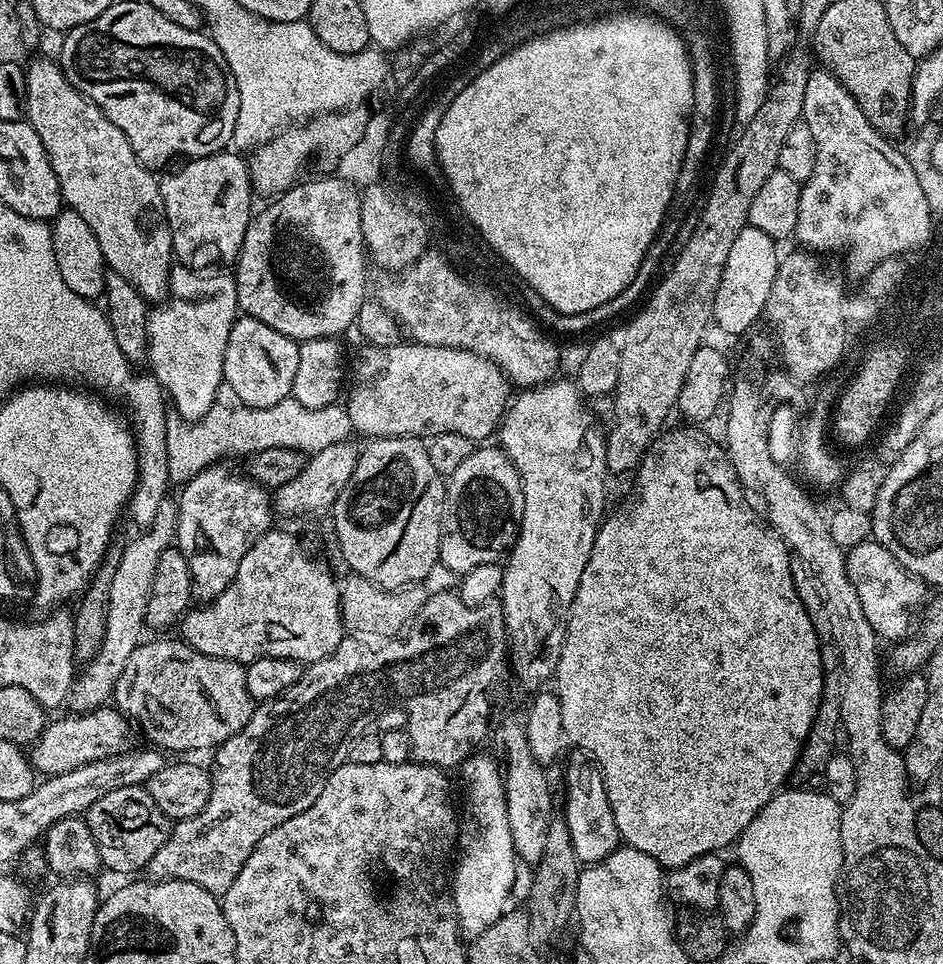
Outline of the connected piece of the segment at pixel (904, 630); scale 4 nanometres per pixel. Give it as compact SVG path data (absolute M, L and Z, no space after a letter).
M869 538L860 545L847 549L848 577L854 582L854 590L858 590L858 598L862 602L862 614L866 614L866 622L875 630L881 641L900 642L913 631L912 611L925 603L926 585L916 576L911 576L902 565L875 538Z

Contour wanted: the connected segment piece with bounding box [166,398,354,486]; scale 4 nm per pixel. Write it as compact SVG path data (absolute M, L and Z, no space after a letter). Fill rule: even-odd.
M289 398L265 408L235 407L227 408L223 402L217 402L201 420L186 422L177 415L169 419L166 454L168 479L173 485L188 484L202 470L228 458L224 456L244 458L253 450L266 447L288 447L311 454L349 439L354 432L346 408L336 402L324 408L308 409L296 399Z

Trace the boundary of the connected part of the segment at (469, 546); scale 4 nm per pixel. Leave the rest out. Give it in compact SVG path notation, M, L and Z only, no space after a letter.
M486 446L473 450L446 480L439 561L457 574L474 570L474 566L497 563L511 552L520 533L524 495L518 470L503 448L482 447Z

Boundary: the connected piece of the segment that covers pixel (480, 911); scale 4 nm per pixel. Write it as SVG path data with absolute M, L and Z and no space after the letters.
M472 754L464 760L464 800L468 803L468 821L463 821L458 832L458 856L460 861L454 864L454 875L450 880L452 904L456 907L456 920L460 923L460 931L465 937L475 938L482 930L490 930L494 922L510 904L511 887L514 886L515 868L518 857L514 850L514 842L510 838L510 818L506 814L506 794L504 793L504 777L501 765L492 756Z

